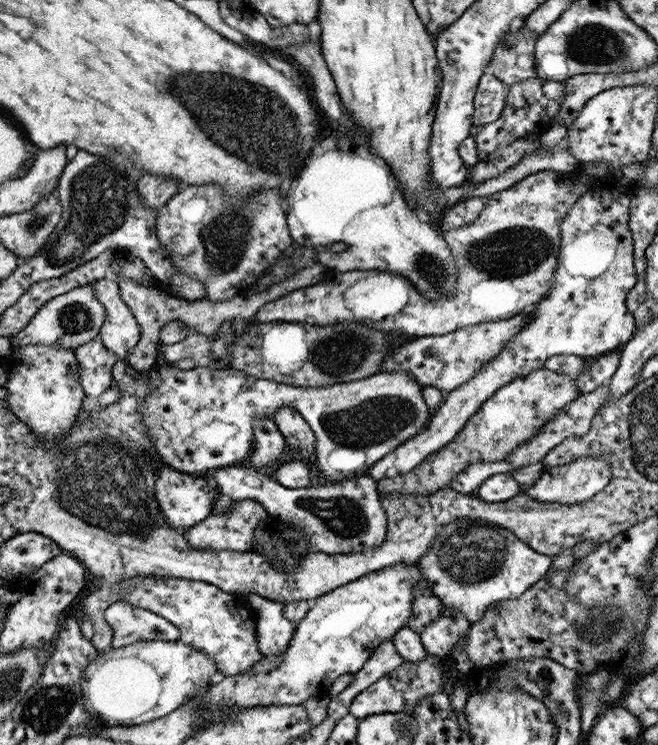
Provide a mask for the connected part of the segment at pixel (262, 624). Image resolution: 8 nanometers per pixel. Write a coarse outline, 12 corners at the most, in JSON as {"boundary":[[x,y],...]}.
{"boundary":[[246,596],[264,656],[282,656],[298,624],[286,604]]}

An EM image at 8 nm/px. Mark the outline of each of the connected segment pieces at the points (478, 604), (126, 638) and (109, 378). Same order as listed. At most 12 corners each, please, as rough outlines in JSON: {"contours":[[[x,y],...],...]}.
{"contours":[[[506,529],[506,564],[488,582],[456,582],[440,538],[416,562],[430,592],[470,621],[542,580],[552,556]],[[128,603],[109,607],[111,649],[176,642],[172,622]],[[100,338],[73,351],[80,387],[97,397],[115,384],[120,360]]]}

